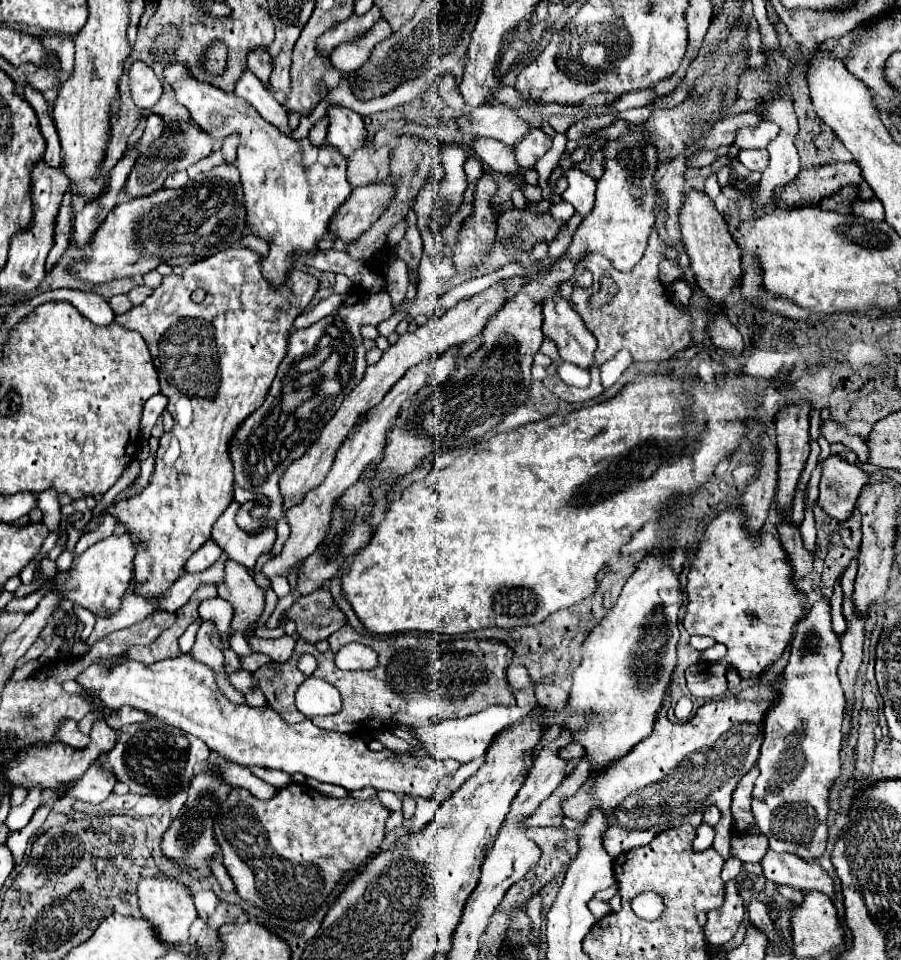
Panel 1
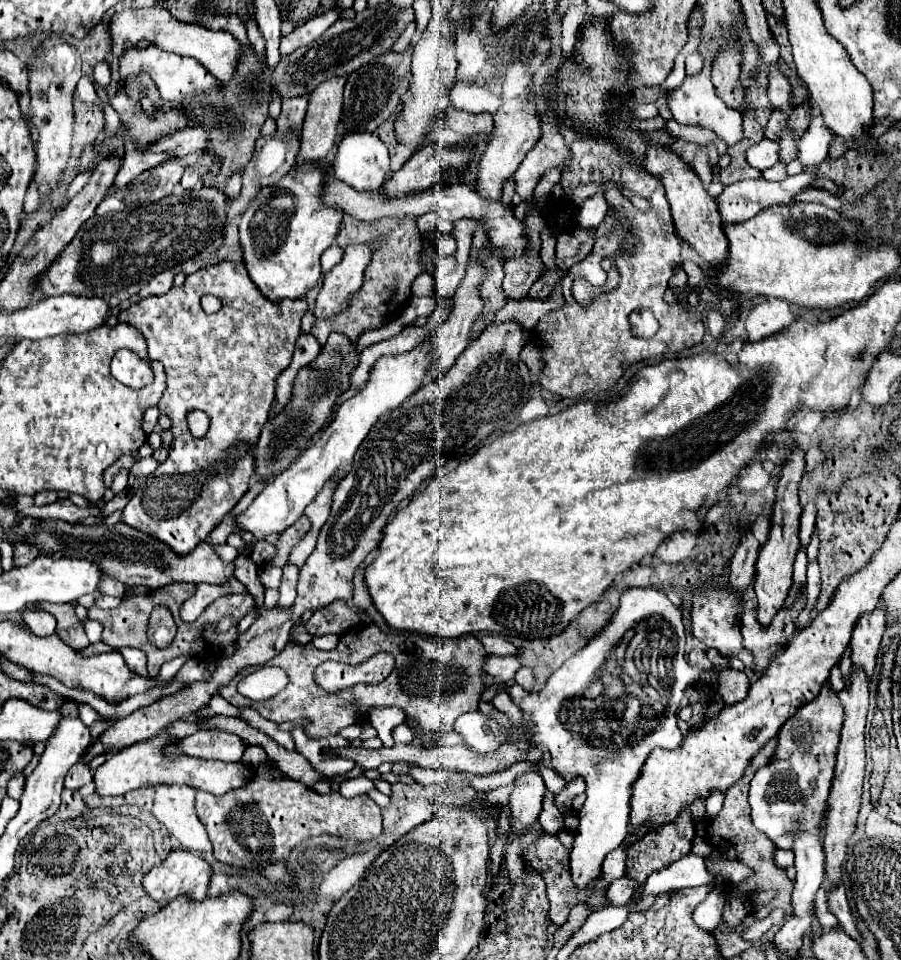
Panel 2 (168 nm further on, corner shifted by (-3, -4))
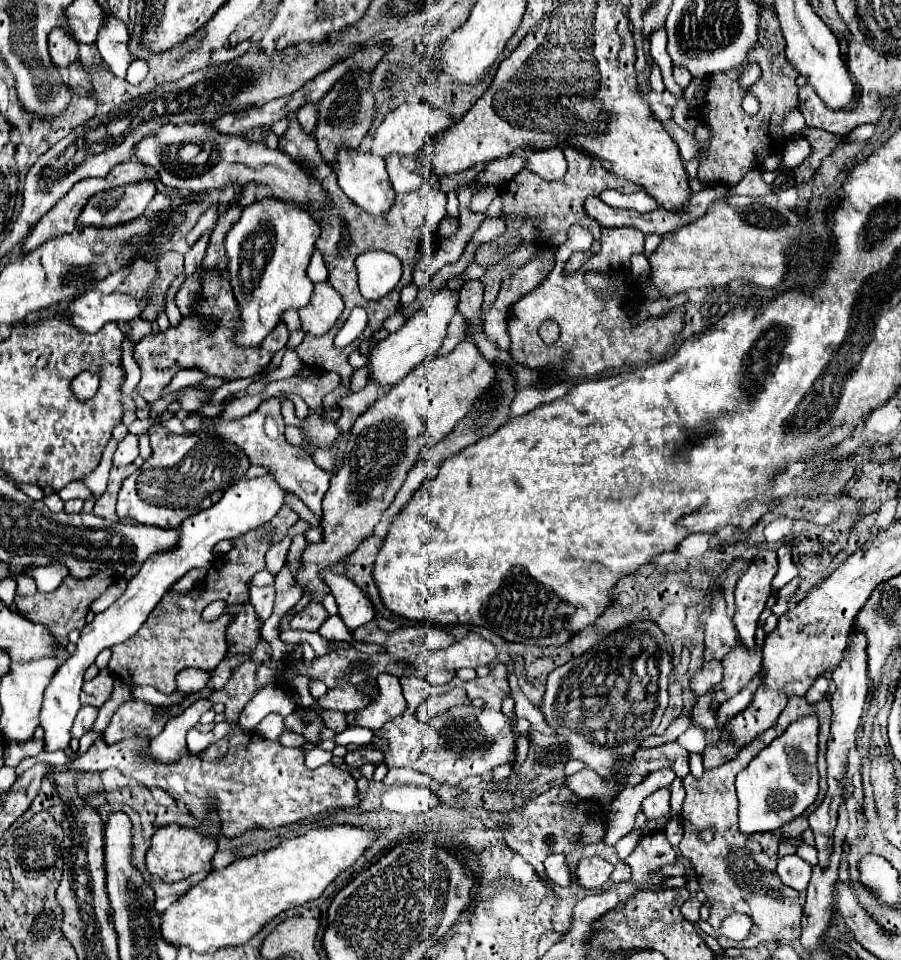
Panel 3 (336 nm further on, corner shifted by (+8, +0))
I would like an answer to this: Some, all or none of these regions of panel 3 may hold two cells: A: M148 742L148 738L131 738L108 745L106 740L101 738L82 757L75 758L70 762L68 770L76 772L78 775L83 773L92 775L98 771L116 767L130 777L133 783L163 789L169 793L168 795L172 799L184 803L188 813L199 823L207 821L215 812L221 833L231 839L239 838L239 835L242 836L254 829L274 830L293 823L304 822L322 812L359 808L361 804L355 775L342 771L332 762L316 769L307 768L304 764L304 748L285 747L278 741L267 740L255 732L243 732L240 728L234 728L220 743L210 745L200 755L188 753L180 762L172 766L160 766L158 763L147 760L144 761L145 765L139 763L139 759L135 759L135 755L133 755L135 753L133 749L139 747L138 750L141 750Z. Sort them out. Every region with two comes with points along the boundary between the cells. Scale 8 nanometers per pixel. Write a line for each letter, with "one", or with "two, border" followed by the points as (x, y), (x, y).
A: one

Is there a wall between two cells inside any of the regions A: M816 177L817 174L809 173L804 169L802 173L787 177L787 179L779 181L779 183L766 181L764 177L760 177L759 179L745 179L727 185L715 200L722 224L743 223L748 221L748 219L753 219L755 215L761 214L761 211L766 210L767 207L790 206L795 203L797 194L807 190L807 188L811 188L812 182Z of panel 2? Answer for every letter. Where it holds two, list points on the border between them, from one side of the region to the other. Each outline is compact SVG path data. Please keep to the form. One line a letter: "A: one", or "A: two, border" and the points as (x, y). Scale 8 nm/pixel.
A: one

